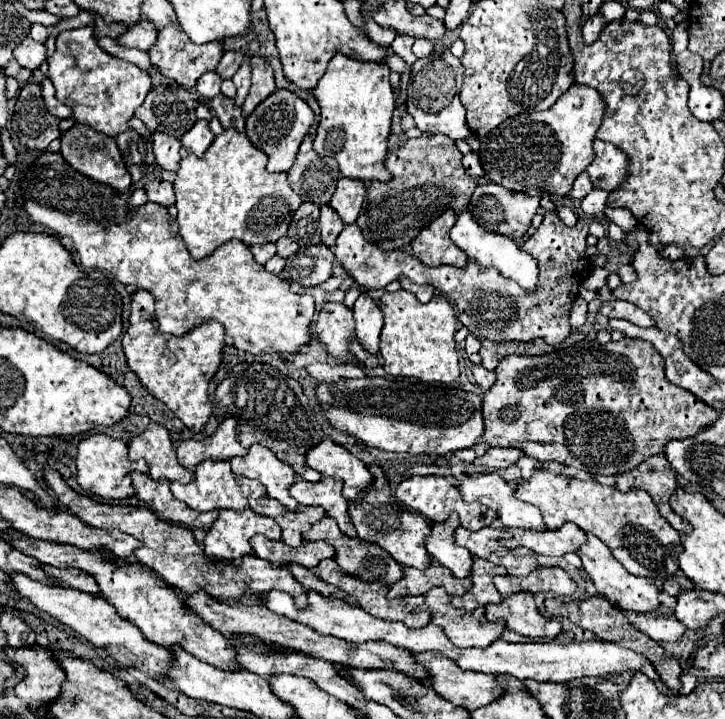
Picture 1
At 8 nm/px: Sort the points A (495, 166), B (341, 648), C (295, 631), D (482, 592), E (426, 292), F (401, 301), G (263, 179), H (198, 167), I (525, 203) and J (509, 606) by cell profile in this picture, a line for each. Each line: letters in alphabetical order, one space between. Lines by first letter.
A
B C
D
E
F
G H
I
J

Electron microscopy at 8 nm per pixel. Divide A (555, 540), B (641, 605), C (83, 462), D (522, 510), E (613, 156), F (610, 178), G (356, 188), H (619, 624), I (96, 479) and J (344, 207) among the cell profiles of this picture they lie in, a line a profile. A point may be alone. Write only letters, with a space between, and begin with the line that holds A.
A
B
C I
D
E F
G J
H

